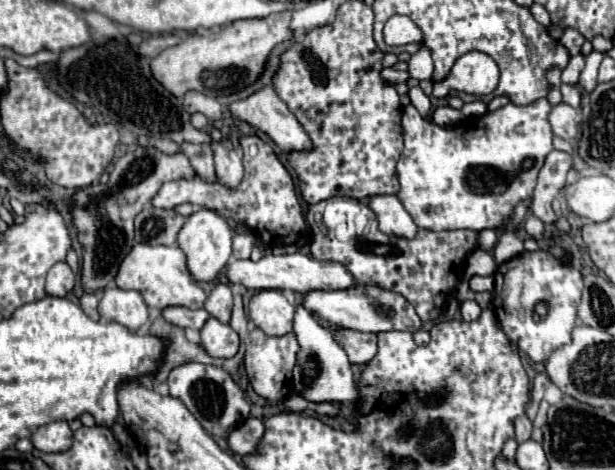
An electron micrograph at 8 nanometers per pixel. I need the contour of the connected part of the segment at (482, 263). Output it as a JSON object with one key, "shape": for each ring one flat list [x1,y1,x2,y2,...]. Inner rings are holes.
{"shape":[[477,248,473,250,469,256,467,256,467,262,465,262,465,278,471,278,475,274,481,274,481,276,489,276,495,272,495,260,491,258,491,254,487,254,485,250]]}

